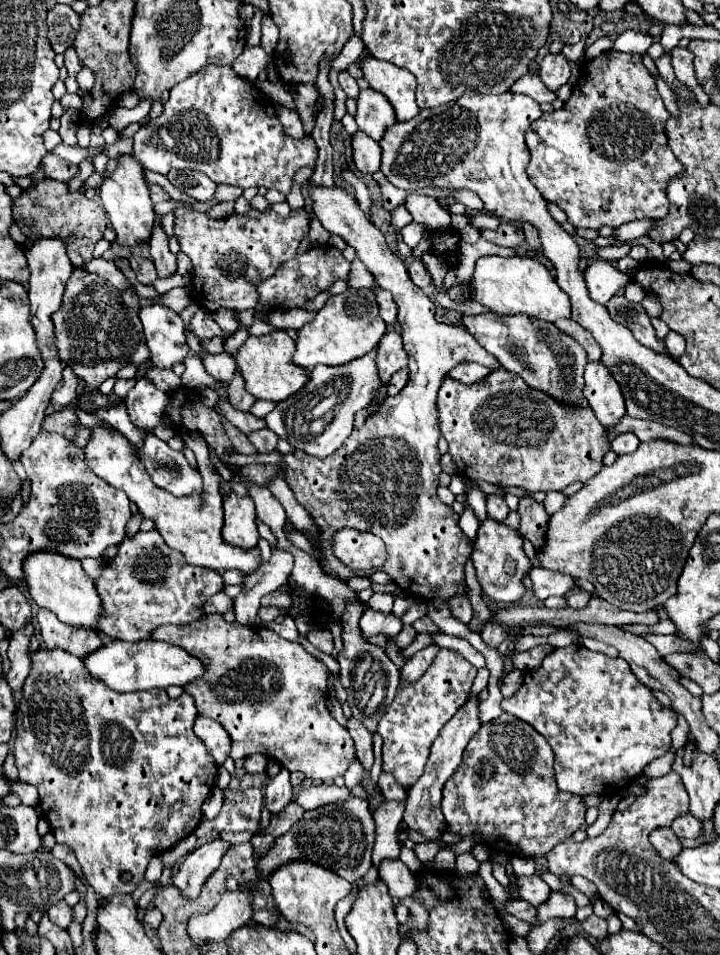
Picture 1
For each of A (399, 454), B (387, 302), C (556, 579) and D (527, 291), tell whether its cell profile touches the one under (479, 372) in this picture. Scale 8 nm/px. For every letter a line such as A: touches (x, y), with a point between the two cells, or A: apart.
A: touches (470, 361)
B: apart
C: apart
D: apart

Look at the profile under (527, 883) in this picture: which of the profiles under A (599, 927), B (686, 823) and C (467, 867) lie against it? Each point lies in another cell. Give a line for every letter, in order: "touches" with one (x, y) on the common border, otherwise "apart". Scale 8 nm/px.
A: apart
B: apart
C: apart

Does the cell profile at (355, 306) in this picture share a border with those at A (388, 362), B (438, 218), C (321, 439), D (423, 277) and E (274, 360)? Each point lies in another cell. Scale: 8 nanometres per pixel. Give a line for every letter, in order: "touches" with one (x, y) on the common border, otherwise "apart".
A: touches (381, 337)
B: apart
C: touches (341, 364)
D: apart
E: touches (294, 362)

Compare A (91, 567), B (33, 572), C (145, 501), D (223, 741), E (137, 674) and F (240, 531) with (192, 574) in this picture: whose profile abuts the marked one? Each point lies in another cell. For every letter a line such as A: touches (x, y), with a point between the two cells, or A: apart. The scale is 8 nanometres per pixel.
A: touches (101, 570)
B: touches (101, 602)
C: touches (183, 555)
D: apart
E: touches (132, 641)
F: apart

